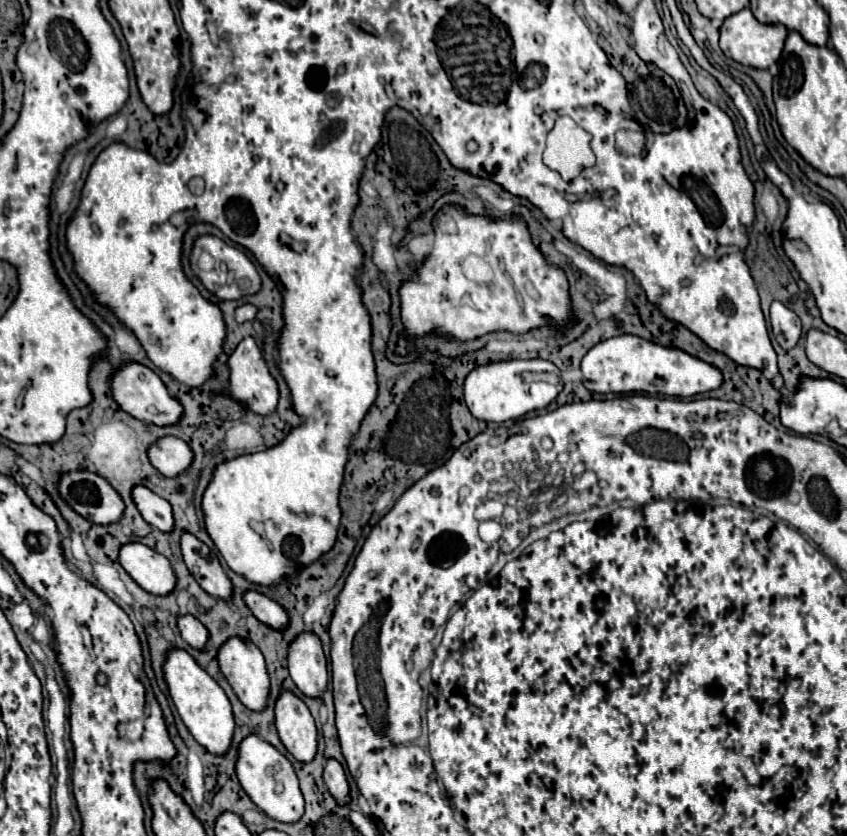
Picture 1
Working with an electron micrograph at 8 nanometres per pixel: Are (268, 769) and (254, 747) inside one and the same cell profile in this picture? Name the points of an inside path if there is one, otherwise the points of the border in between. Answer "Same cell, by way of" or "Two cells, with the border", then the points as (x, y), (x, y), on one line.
Same cell, by way of (264, 775)

